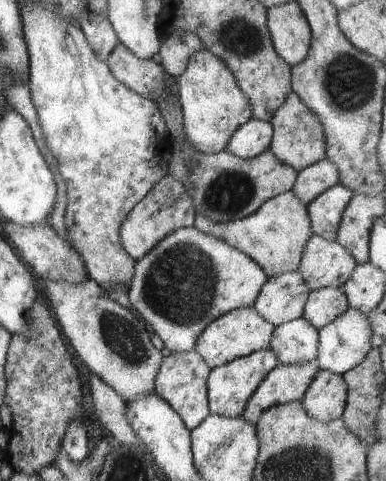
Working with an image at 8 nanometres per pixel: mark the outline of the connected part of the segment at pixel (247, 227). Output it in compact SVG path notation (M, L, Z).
M292 191L280 194L268 200L256 213L244 219L216 224L202 214L195 216L195 228L224 240L228 245L239 249L244 255L255 261L268 278L281 273L295 272L302 259L305 247L313 236L311 221L300 198Z

